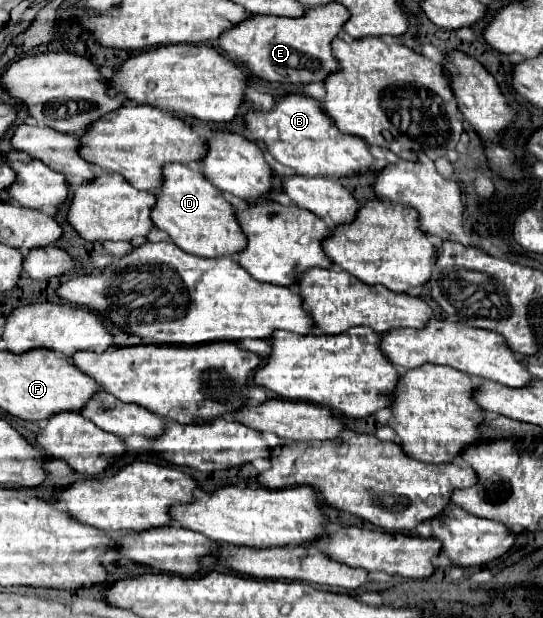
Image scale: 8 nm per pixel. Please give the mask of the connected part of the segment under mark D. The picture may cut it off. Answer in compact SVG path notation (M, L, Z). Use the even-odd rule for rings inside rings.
M169 163L163 169L163 187L157 193L157 207L151 211L157 229L163 229L187 253L197 257L229 257L247 247L247 237L237 223L233 205L215 189L205 175L191 165Z

